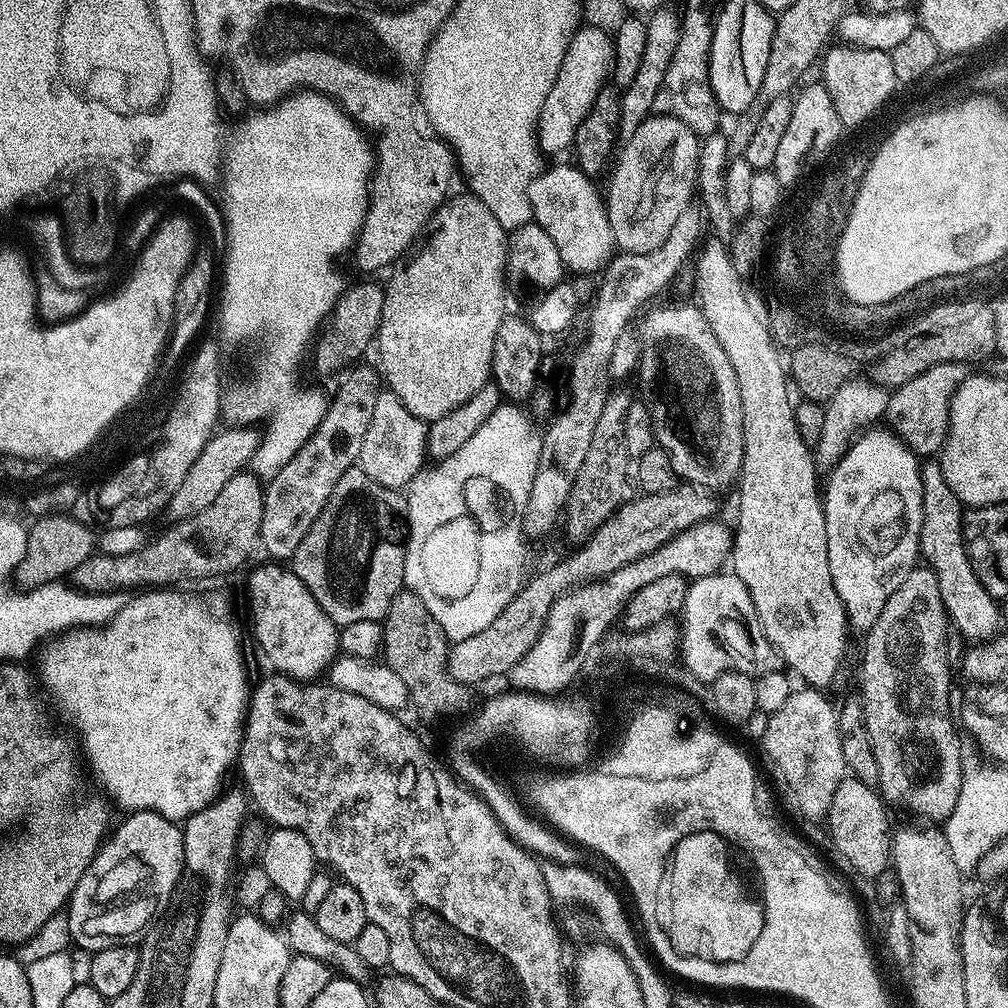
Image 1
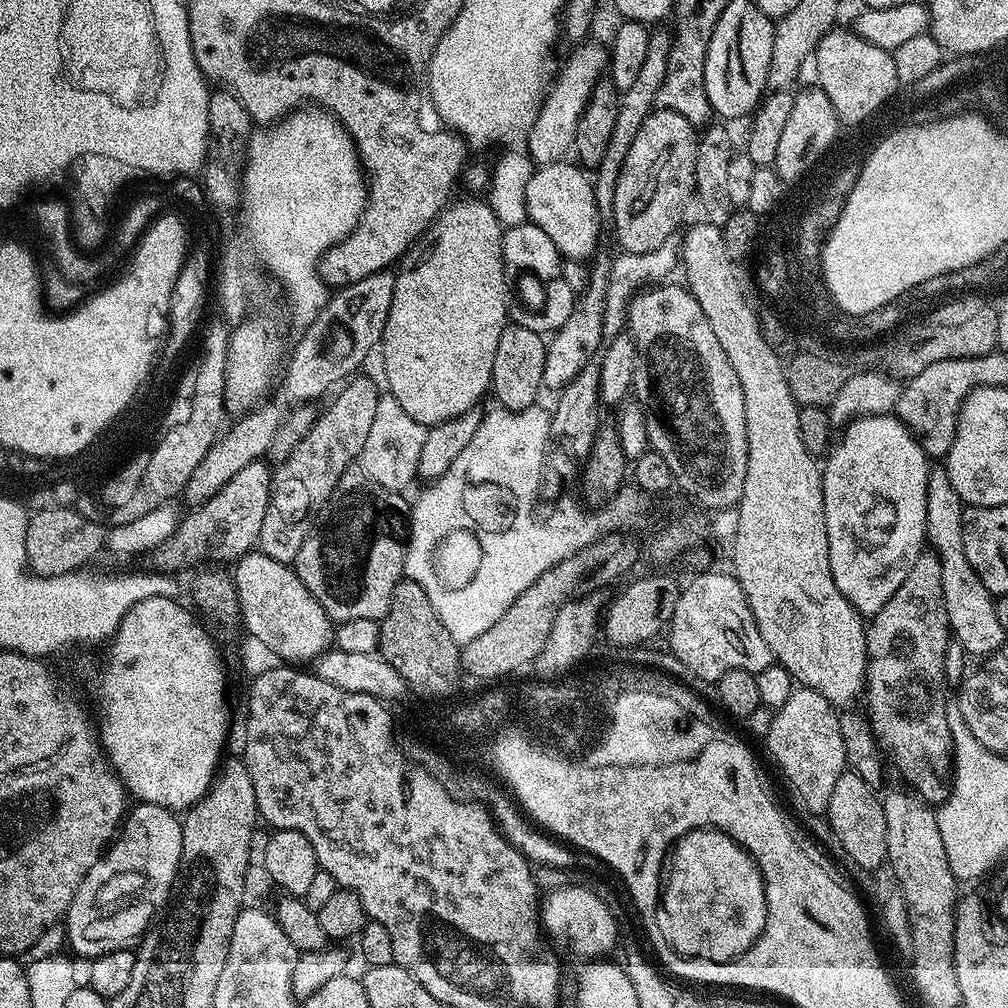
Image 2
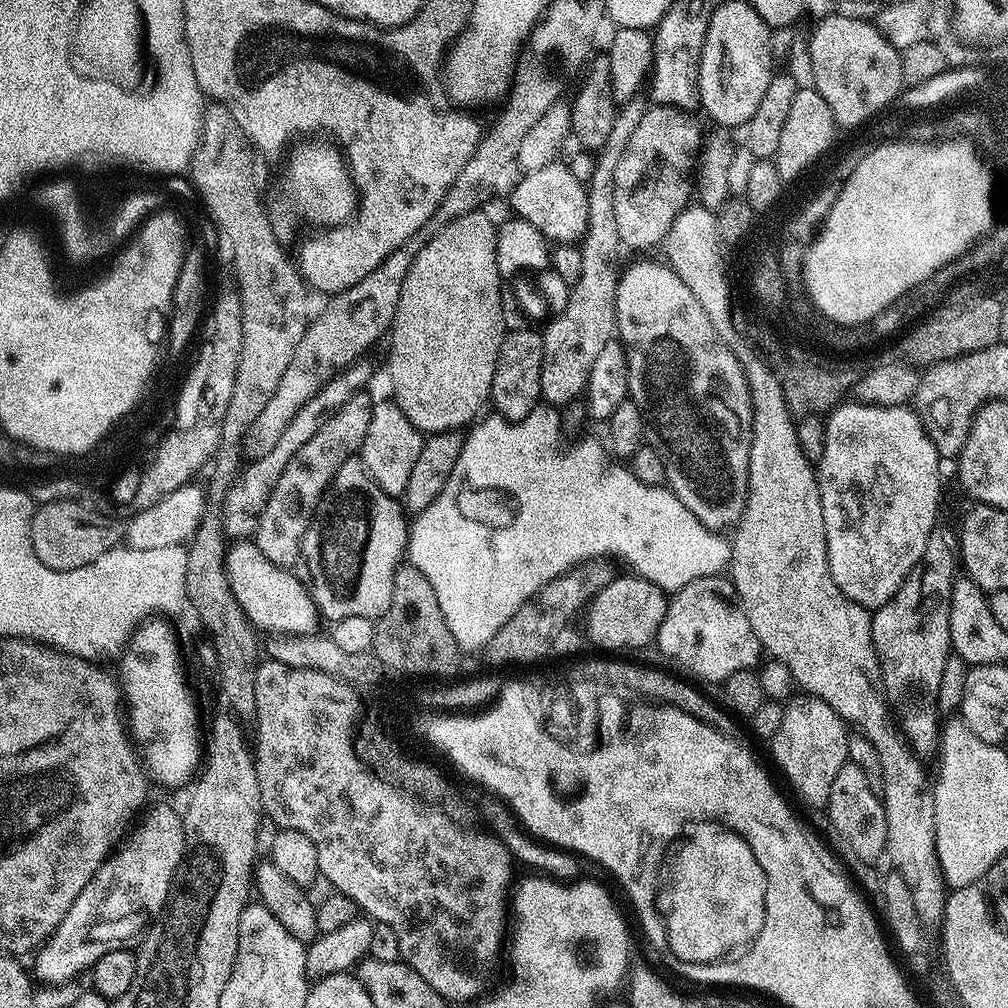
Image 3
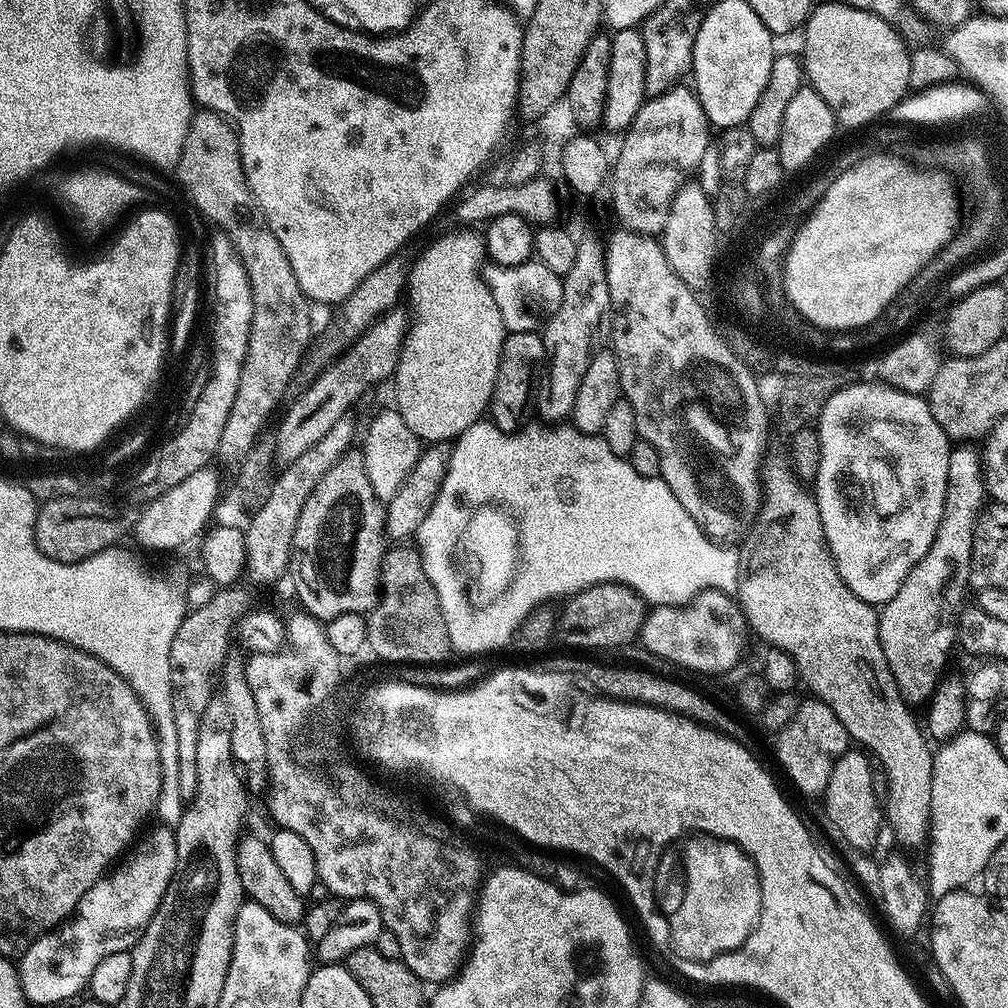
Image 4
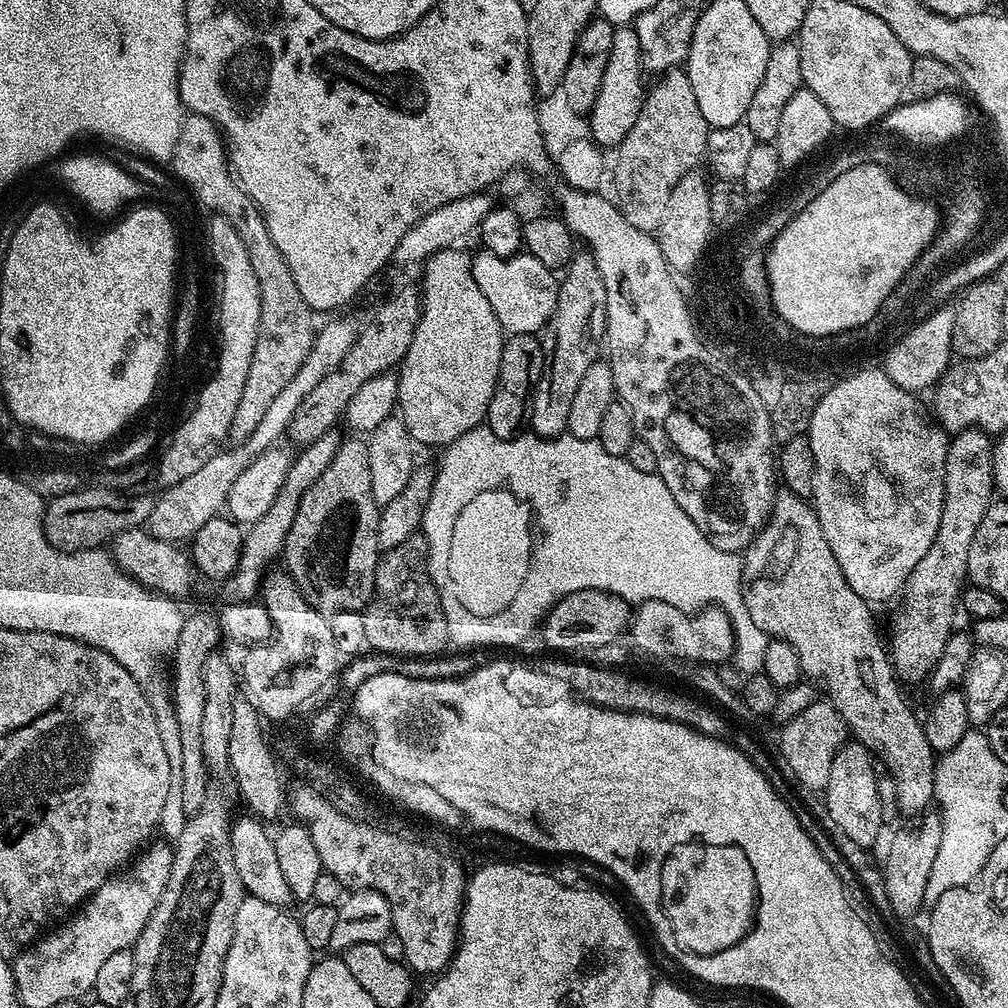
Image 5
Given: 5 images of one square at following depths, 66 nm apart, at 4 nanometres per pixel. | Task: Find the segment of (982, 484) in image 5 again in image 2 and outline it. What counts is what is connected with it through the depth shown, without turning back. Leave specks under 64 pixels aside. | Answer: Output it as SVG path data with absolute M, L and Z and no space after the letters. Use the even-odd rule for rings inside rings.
M921 554L921 556L916 559L914 566L910 566L910 574L906 574L902 586L898 586L898 590L894 590L894 598L890 598L890 602L886 602L886 606L882 606L882 610L878 610L878 614L871 617L866 631L868 633L868 678L866 681L866 701L868 700L868 720L872 723L872 732L876 735L877 742L884 747L885 754L892 759L893 766L900 771L901 778L909 784L905 785L907 785L915 795L919 796L921 800L926 800L933 806L939 806L948 799L948 790L953 773L952 735L950 734L950 722L948 721L950 692L946 687L943 674L943 655L946 654L946 646L950 639L950 629L948 627L948 615L946 614L946 598L942 598L942 566L940 565L939 555Z

